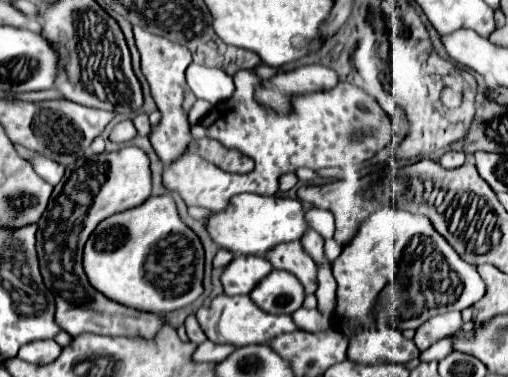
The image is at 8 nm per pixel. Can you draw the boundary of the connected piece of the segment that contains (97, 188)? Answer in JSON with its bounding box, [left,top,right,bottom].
[37,146,165,340]

